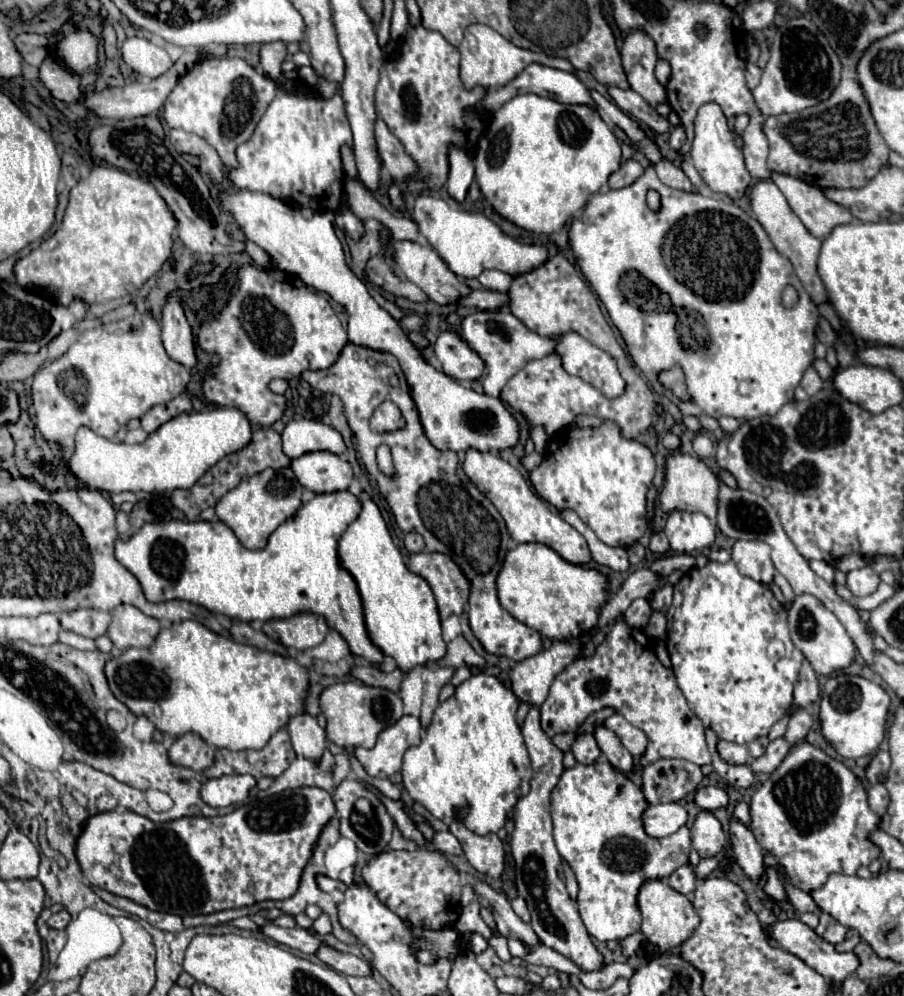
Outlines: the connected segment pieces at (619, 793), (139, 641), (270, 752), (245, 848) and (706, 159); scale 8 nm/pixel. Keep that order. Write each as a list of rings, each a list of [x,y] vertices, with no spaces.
[[[604,754],[594,764],[576,764],[560,776],[560,782],[550,794],[550,810],[554,820],[554,842],[560,856],[570,864],[578,880],[578,912],[588,930],[588,934],[600,942],[622,940],[640,930],[640,910],[636,896],[640,886],[646,880],[668,878],[676,868],[688,862],[690,854],[690,830],[682,826],[678,832],[666,838],[652,838],[644,832],[642,814],[648,808],[648,802],[642,794],[642,788],[628,780],[622,772],[606,760]]]
[[[120,604],[112,614],[112,624],[106,636],[114,642],[118,650],[126,648],[148,648],[160,632],[160,622],[146,616],[132,604]]]
[[[280,730],[262,750],[216,750],[216,764],[212,764],[206,772],[210,778],[224,774],[252,774],[256,778],[276,778],[290,766],[294,758],[296,754],[292,750],[290,736],[286,730]]]
[[[296,788],[296,790],[286,790],[280,792],[268,800],[254,800],[248,802],[246,806],[236,808],[234,812],[226,814],[226,816],[216,816],[216,818],[204,818],[204,816],[192,816],[192,818],[178,818],[178,820],[170,820],[170,822],[162,822],[162,824],[154,824],[152,820],[138,816],[130,810],[122,810],[120,812],[104,812],[104,814],[96,814],[92,818],[86,820],[84,824],[84,832],[78,838],[76,844],[76,856],[78,862],[82,866],[84,876],[88,878],[88,882],[92,886],[100,886],[116,896],[124,896],[134,900],[136,904],[142,904],[150,910],[156,912],[170,912],[170,914],[178,914],[178,916],[196,916],[196,914],[212,914],[212,912],[220,912],[220,910],[228,910],[228,908],[242,908],[242,906],[252,906],[256,902],[262,900],[286,900],[290,896],[296,894],[298,890],[298,882],[302,876],[302,870],[306,868],[306,864],[312,858],[314,852],[314,844],[322,832],[322,828],[336,816],[336,808],[334,808],[334,800],[332,796],[322,790],[322,788]]]
[[[714,102],[704,104],[696,116],[694,130],[696,130],[696,136],[692,142],[690,156],[692,156],[694,168],[698,170],[700,178],[712,192],[726,194],[732,200],[740,200],[746,194],[746,190],[752,182],[752,176],[744,166],[744,156],[742,156],[740,148],[734,144],[734,134],[730,132],[730,128],[726,124],[726,116],[722,114],[720,106]]]

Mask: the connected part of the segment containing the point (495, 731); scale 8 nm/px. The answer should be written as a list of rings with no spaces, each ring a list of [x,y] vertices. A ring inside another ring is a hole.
[[[474,674],[466,682],[462,682],[456,692],[440,702],[432,716],[432,724],[426,730],[426,736],[416,748],[408,748],[402,764],[402,784],[412,800],[420,802],[434,818],[444,824],[452,824],[454,820],[464,822],[464,826],[480,836],[488,832],[498,832],[508,812],[516,806],[516,802],[528,794],[530,790],[530,758],[524,746],[522,732],[516,724],[516,710],[520,700],[516,700],[510,688],[488,674]],[[460,808],[466,808],[466,816],[460,818]]]

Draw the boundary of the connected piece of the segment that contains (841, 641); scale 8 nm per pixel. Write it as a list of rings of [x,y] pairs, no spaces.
[[[800,594],[794,598],[792,606],[788,608],[788,628],[790,628],[790,638],[794,646],[804,654],[804,658],[812,664],[812,668],[822,674],[830,676],[838,670],[848,668],[854,662],[856,648],[846,632],[846,628],[840,624],[840,620],[824,608],[824,604],[810,594]]]

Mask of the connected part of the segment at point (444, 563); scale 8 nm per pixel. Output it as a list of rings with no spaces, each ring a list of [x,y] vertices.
[[[418,552],[410,556],[408,568],[430,584],[442,620],[452,614],[462,614],[468,600],[466,584],[470,594],[470,582],[450,556],[440,552]]]

